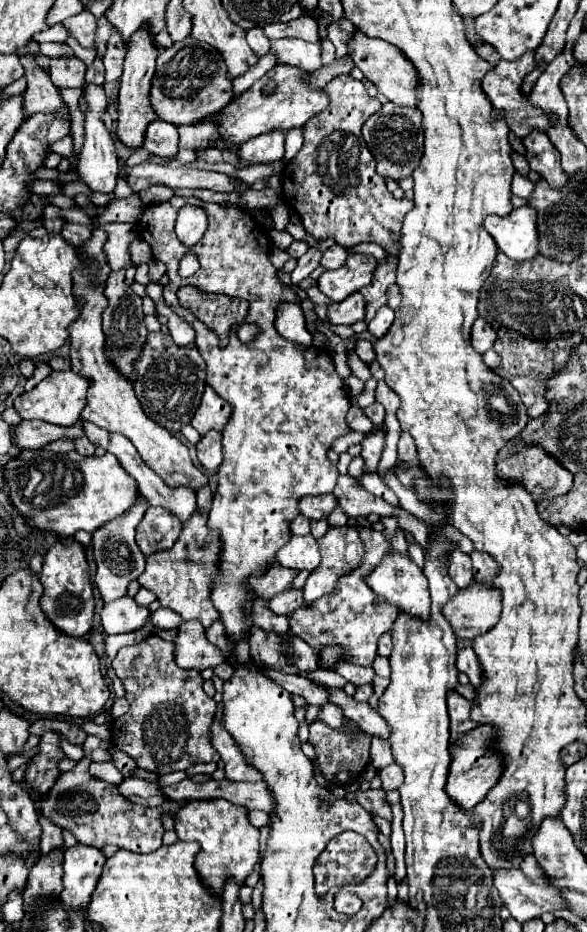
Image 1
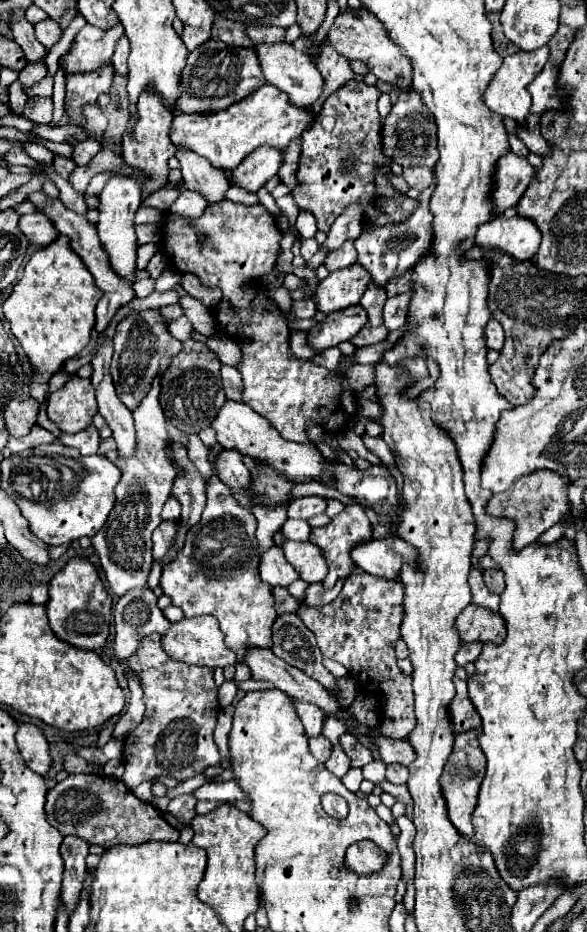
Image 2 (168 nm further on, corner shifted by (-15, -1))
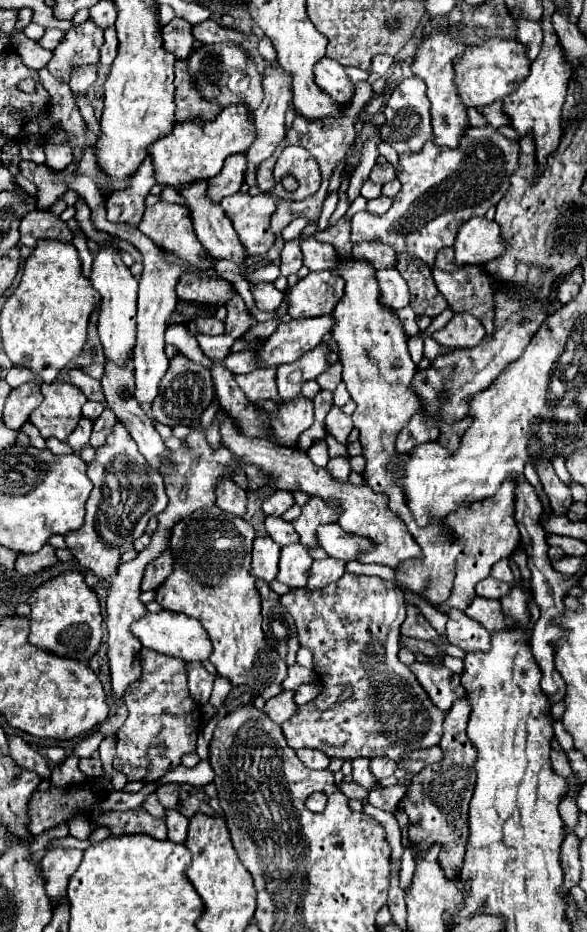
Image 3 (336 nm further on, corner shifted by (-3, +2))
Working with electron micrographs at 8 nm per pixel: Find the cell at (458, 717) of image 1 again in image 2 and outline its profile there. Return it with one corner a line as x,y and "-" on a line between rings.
456,678
456,700
452,700
452,708
448,708
448,712
452,712
452,732
456,734
466,732
470,728
478,728
482,724
480,714
468,698
466,682
460,678

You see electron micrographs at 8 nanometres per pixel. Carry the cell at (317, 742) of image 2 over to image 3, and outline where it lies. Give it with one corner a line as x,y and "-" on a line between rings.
344,573
336,583
326,585
324,589
292,589
280,597
280,603
294,617
300,645
312,651
318,679
326,689
314,701
300,705
298,713
290,721
282,723
288,745
294,751
312,747
322,749
330,757
342,757
350,761
358,757
390,757
400,761
408,749
422,749
440,743
444,713
440,713
440,709
428,701
428,695
416,681
414,673
398,659
398,637
406,619
408,603
404,593
392,581

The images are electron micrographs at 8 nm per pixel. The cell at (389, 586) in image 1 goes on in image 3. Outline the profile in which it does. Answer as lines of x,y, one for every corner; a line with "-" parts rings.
338,523
322,525
318,537
320,537
322,549
330,557
342,559
342,561
358,561
358,557
362,553
368,553
368,551
372,551
376,547
366,537
358,537
354,533
344,533
344,529

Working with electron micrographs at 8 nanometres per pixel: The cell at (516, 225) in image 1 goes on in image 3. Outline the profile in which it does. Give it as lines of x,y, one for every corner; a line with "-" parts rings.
486,217
468,219
456,235
454,251
456,263
482,265
486,261
494,261
506,251
500,225

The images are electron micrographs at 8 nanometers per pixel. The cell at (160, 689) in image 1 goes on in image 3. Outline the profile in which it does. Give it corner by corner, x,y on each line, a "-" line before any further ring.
142,649
140,667
140,679
124,693
128,719
116,733
114,767
124,773
128,781
152,783
182,765
182,755
196,751
196,739
202,727
202,709
190,695
184,661
154,653
152,649

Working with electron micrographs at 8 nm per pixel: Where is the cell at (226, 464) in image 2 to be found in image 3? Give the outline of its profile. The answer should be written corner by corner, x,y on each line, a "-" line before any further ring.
222,477
216,485
216,505
222,511
242,517
246,511
246,491
240,489
232,479

